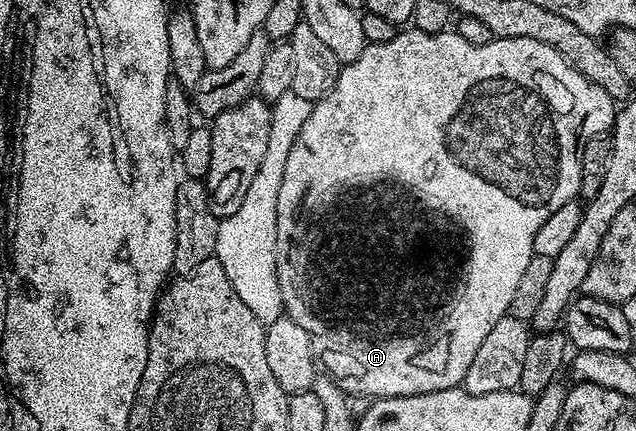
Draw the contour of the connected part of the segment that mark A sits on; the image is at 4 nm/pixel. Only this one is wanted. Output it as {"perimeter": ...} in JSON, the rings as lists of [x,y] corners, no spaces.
{"perimeter":[[[402,30],[388,42],[367,44],[366,49],[360,54],[360,58],[356,58],[350,64],[341,65],[338,81],[334,84],[334,88],[323,100],[314,104],[308,122],[304,122],[300,134],[294,139],[292,150],[288,150],[284,182],[280,184],[280,198],[276,198],[276,250],[274,253],[276,254],[276,278],[280,282],[282,307],[285,315],[290,316],[296,322],[296,326],[300,326],[310,335],[315,361],[321,367],[323,364],[327,368],[323,369],[333,379],[339,382],[351,380],[354,383],[352,385],[353,391],[371,398],[415,396],[416,394],[428,394],[436,390],[459,387],[464,374],[468,374],[468,366],[472,366],[472,358],[476,354],[476,350],[480,350],[484,338],[488,338],[488,334],[492,331],[492,326],[496,326],[496,322],[500,322],[500,318],[508,315],[512,293],[515,292],[516,285],[519,284],[520,278],[524,275],[524,269],[528,267],[528,262],[535,256],[534,239],[540,230],[540,226],[544,226],[544,222],[548,222],[548,217],[554,211],[560,210],[560,206],[564,206],[564,202],[573,200],[578,196],[580,158],[582,156],[580,145],[588,138],[609,133],[615,115],[615,101],[611,100],[608,94],[604,94],[600,90],[600,86],[587,82],[584,74],[578,73],[571,64],[564,62],[564,58],[560,58],[560,54],[556,54],[556,50],[552,50],[552,46],[538,44],[536,38],[504,38],[503,40],[491,38],[486,44],[473,44],[464,38],[460,38],[457,31],[454,30],[437,32],[436,34],[417,30]]]}

